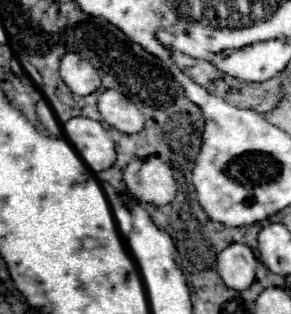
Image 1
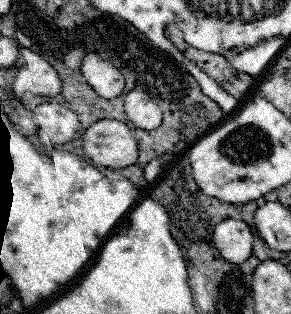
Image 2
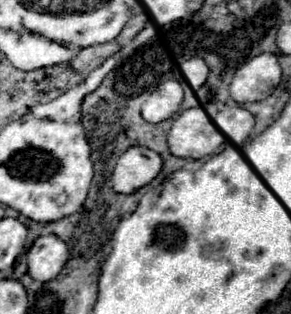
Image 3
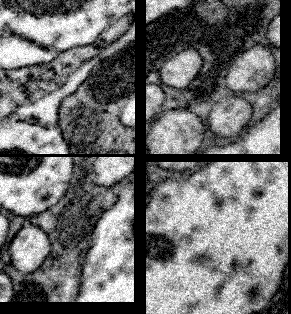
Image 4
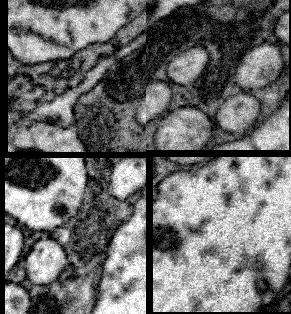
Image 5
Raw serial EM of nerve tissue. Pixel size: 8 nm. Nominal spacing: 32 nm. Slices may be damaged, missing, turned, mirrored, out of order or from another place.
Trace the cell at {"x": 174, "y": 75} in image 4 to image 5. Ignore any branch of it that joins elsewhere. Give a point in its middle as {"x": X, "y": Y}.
{"x": 192, "y": 64}

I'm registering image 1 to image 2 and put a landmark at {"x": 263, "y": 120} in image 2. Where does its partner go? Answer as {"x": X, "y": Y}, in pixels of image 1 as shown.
{"x": 276, "y": 148}

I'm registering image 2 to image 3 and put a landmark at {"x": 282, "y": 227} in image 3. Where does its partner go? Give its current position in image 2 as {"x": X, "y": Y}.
{"x": 32, "y": 256}

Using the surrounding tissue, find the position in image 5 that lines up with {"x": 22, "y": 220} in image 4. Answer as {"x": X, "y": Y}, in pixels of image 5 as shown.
{"x": 39, "y": 232}

